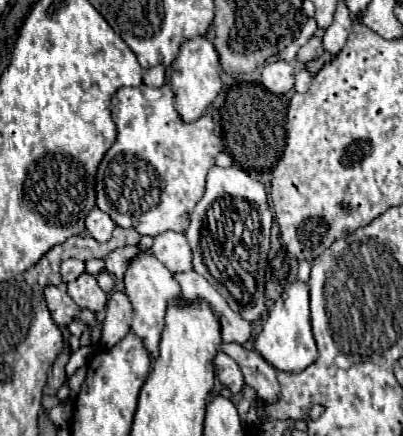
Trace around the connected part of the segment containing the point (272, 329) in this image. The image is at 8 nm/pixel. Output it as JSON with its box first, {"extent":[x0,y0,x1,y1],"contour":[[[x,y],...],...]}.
{"extent":[255,280,317,372],"contour":[[[295,280],[275,302],[267,320],[263,322],[263,330],[255,340],[257,352],[271,362],[277,370],[299,372],[313,364],[317,358],[317,346],[311,334],[311,318],[309,318],[309,284]]]}

